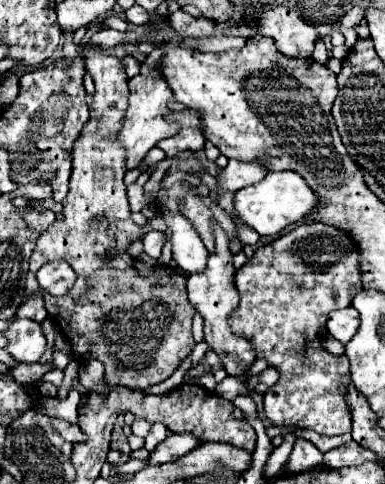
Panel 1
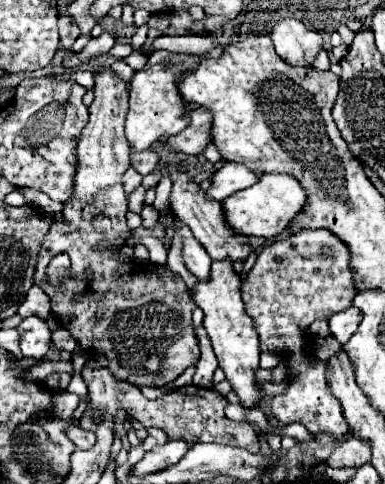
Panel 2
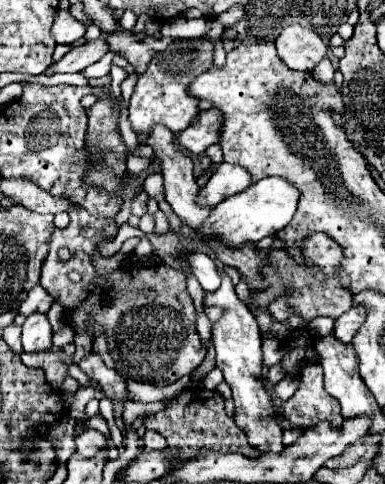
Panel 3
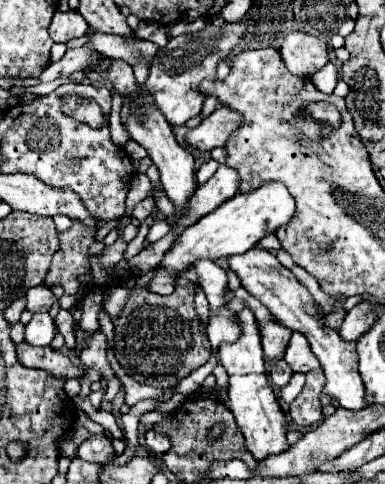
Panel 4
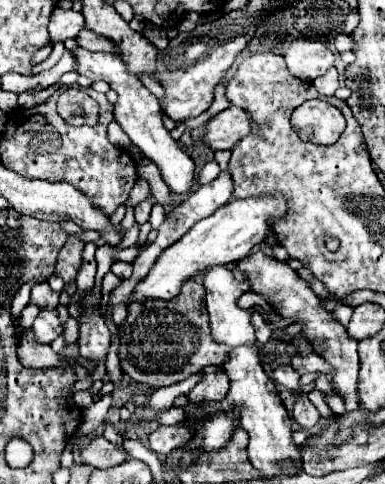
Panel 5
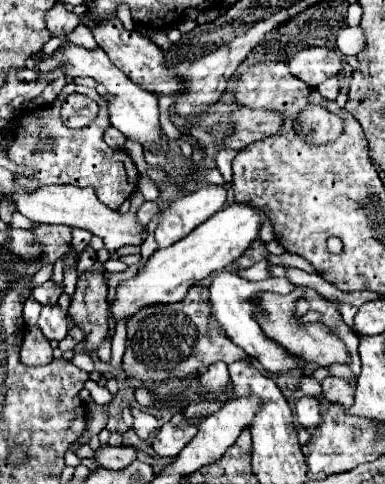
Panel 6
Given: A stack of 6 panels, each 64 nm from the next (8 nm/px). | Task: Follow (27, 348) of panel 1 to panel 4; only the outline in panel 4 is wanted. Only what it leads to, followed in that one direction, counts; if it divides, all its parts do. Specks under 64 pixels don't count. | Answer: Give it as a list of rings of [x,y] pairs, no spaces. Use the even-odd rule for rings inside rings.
[[[36,312],[32,322],[26,326],[26,342],[32,346],[50,346],[56,332],[54,318],[48,312]]]

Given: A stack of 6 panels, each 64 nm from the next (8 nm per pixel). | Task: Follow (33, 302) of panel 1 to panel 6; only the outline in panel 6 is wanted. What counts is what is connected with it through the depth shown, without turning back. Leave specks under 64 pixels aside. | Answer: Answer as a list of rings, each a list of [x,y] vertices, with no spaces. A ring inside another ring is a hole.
[[[48,280],[48,282],[44,282],[44,284],[40,284],[40,286],[36,286],[32,290],[32,298],[36,302],[40,302],[42,306],[54,306],[58,302],[58,296],[62,292],[64,292],[64,286],[62,284],[56,284],[56,282]]]

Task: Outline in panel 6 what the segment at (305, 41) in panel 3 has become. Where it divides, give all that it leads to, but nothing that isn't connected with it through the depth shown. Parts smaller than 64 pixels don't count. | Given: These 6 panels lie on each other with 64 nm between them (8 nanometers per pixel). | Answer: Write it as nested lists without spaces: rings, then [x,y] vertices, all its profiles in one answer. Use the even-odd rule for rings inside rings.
[[[304,48],[292,54],[288,66],[290,72],[302,82],[318,88],[328,78],[340,74],[340,54],[328,48]]]

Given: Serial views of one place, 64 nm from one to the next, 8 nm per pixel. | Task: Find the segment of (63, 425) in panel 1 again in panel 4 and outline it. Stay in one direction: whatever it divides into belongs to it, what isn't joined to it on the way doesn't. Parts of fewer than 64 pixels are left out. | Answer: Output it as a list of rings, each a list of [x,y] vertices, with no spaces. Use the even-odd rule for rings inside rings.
[[[94,434],[94,436],[90,436],[88,440],[82,442],[78,456],[82,460],[88,460],[88,462],[94,462],[94,464],[104,466],[104,464],[112,462],[118,454],[114,452],[110,440],[104,434]]]

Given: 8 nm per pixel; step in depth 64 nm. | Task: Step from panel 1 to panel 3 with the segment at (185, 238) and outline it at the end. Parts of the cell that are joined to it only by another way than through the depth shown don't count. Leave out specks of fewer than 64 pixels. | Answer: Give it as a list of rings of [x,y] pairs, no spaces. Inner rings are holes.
[[[190,252],[188,262],[190,262],[192,274],[198,278],[200,286],[206,292],[216,292],[216,288],[220,286],[220,272],[218,272],[218,266],[214,264],[214,260],[206,254]]]

